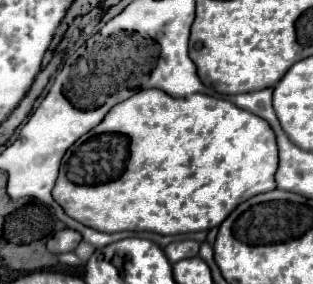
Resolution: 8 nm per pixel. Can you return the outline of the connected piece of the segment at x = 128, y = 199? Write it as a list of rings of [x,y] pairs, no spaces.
[[[144,89],[144,91],[138,91],[136,95],[132,95],[130,99],[114,105],[110,109],[110,113],[104,117],[104,121],[98,127],[94,127],[90,133],[124,133],[124,135],[128,135],[130,155],[126,159],[124,173],[118,179],[112,179],[108,183],[100,183],[100,185],[76,185],[62,173],[56,181],[52,195],[54,195],[54,201],[66,211],[68,217],[72,217],[72,219],[84,223],[86,227],[96,229],[96,231],[106,231],[106,233],[154,231],[154,233],[160,233],[160,235],[182,235],[182,233],[194,233],[194,231],[208,231],[212,227],[218,227],[242,201],[246,201],[254,195],[266,193],[270,189],[276,189],[274,173],[278,169],[278,147],[276,147],[276,141],[274,141],[274,131],[270,129],[270,125],[266,125],[266,121],[262,121],[262,117],[258,117],[250,111],[244,111],[244,109],[236,107],[234,103],[224,101],[224,99],[216,99],[216,97],[210,97],[210,95],[204,95],[204,93],[196,93],[196,95],[190,95],[190,97],[184,97],[184,99],[176,99],[176,97],[170,97],[168,93],[164,93],[160,89]]]

